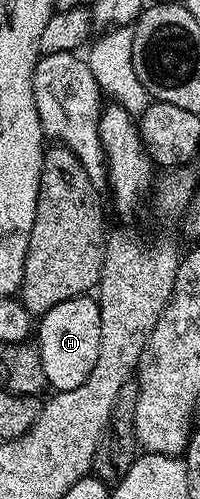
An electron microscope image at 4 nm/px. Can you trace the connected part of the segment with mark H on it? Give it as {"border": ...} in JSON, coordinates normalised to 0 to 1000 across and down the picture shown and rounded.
{"border":[[[460,591],[330,599],[215,627],[190,643],[190,667],[195,659],[190,697],[240,772],[280,784],[410,776],[450,743],[470,743],[470,727],[490,727],[490,687],[510,679],[495,601]]]}

